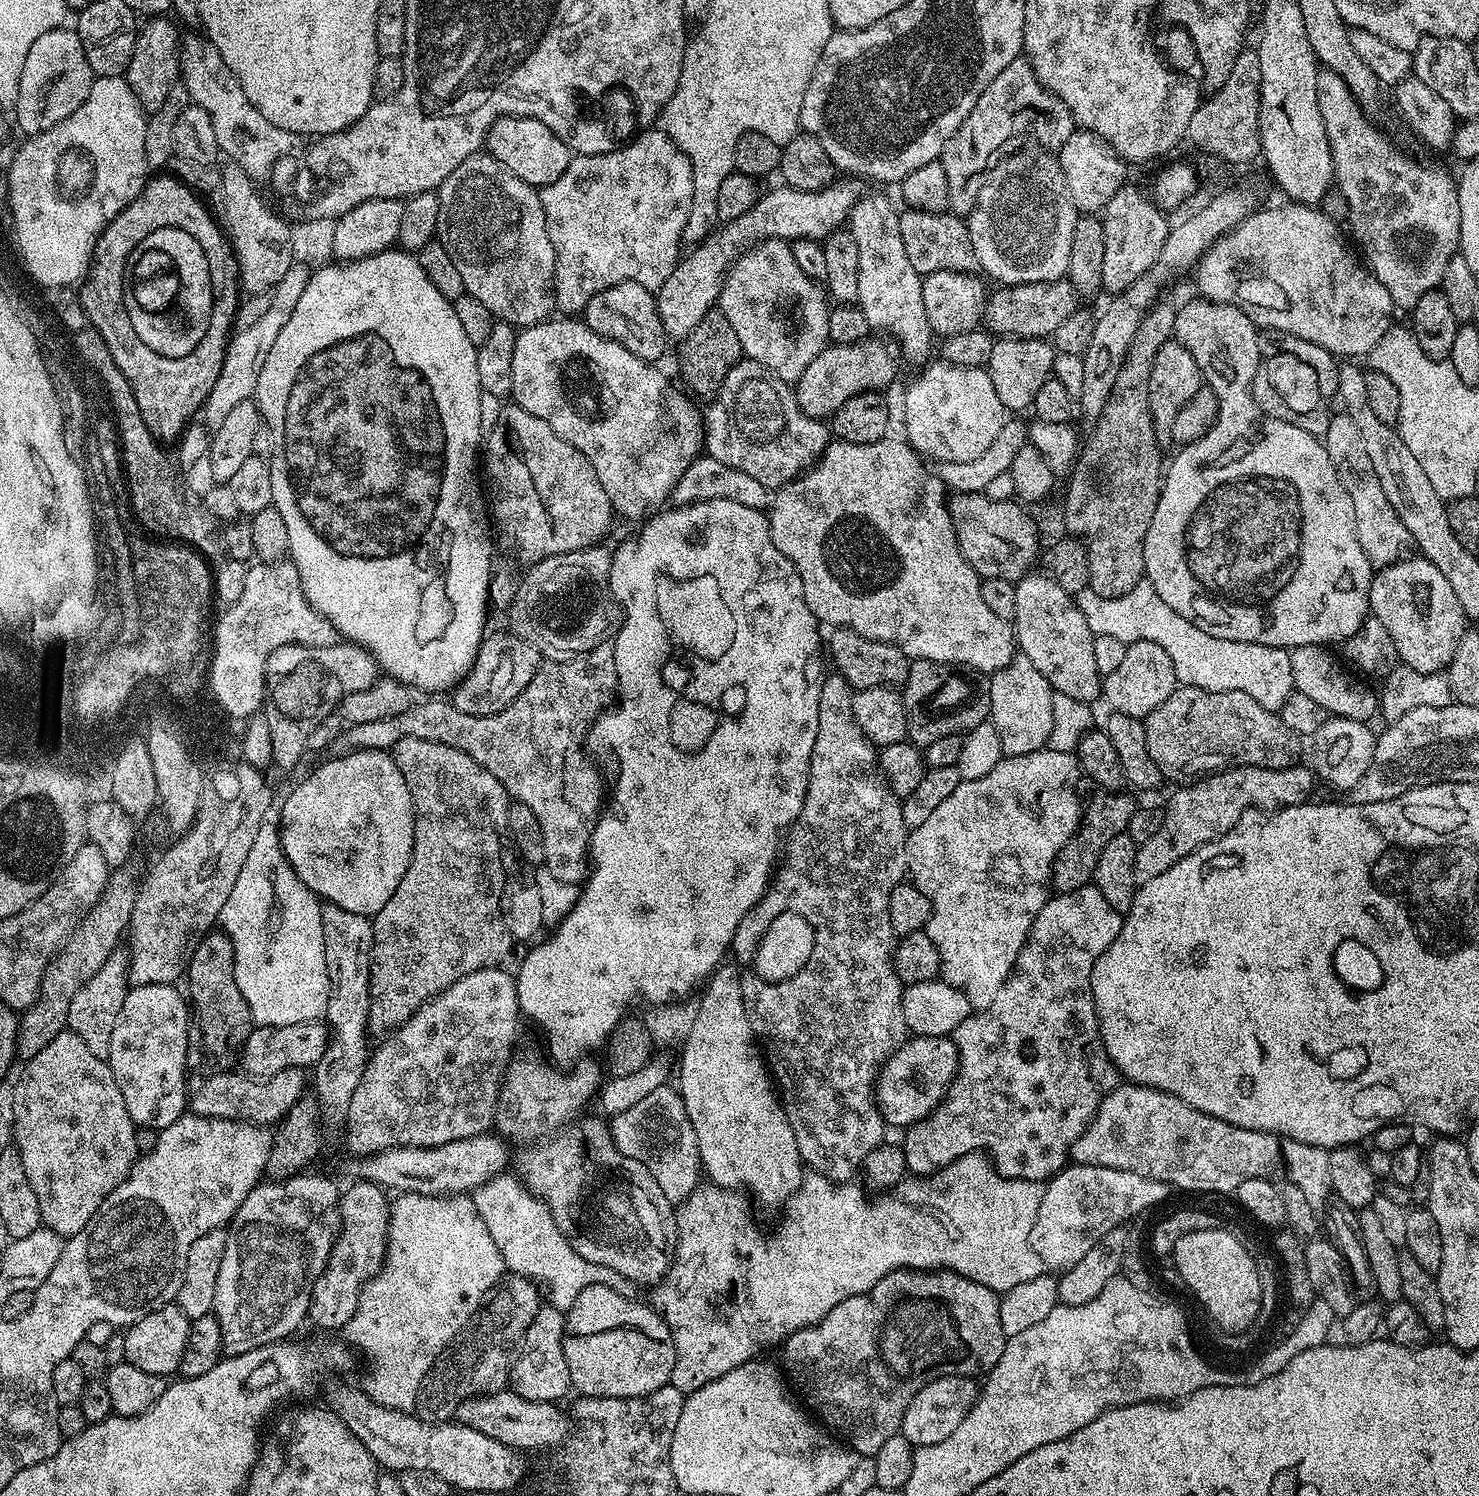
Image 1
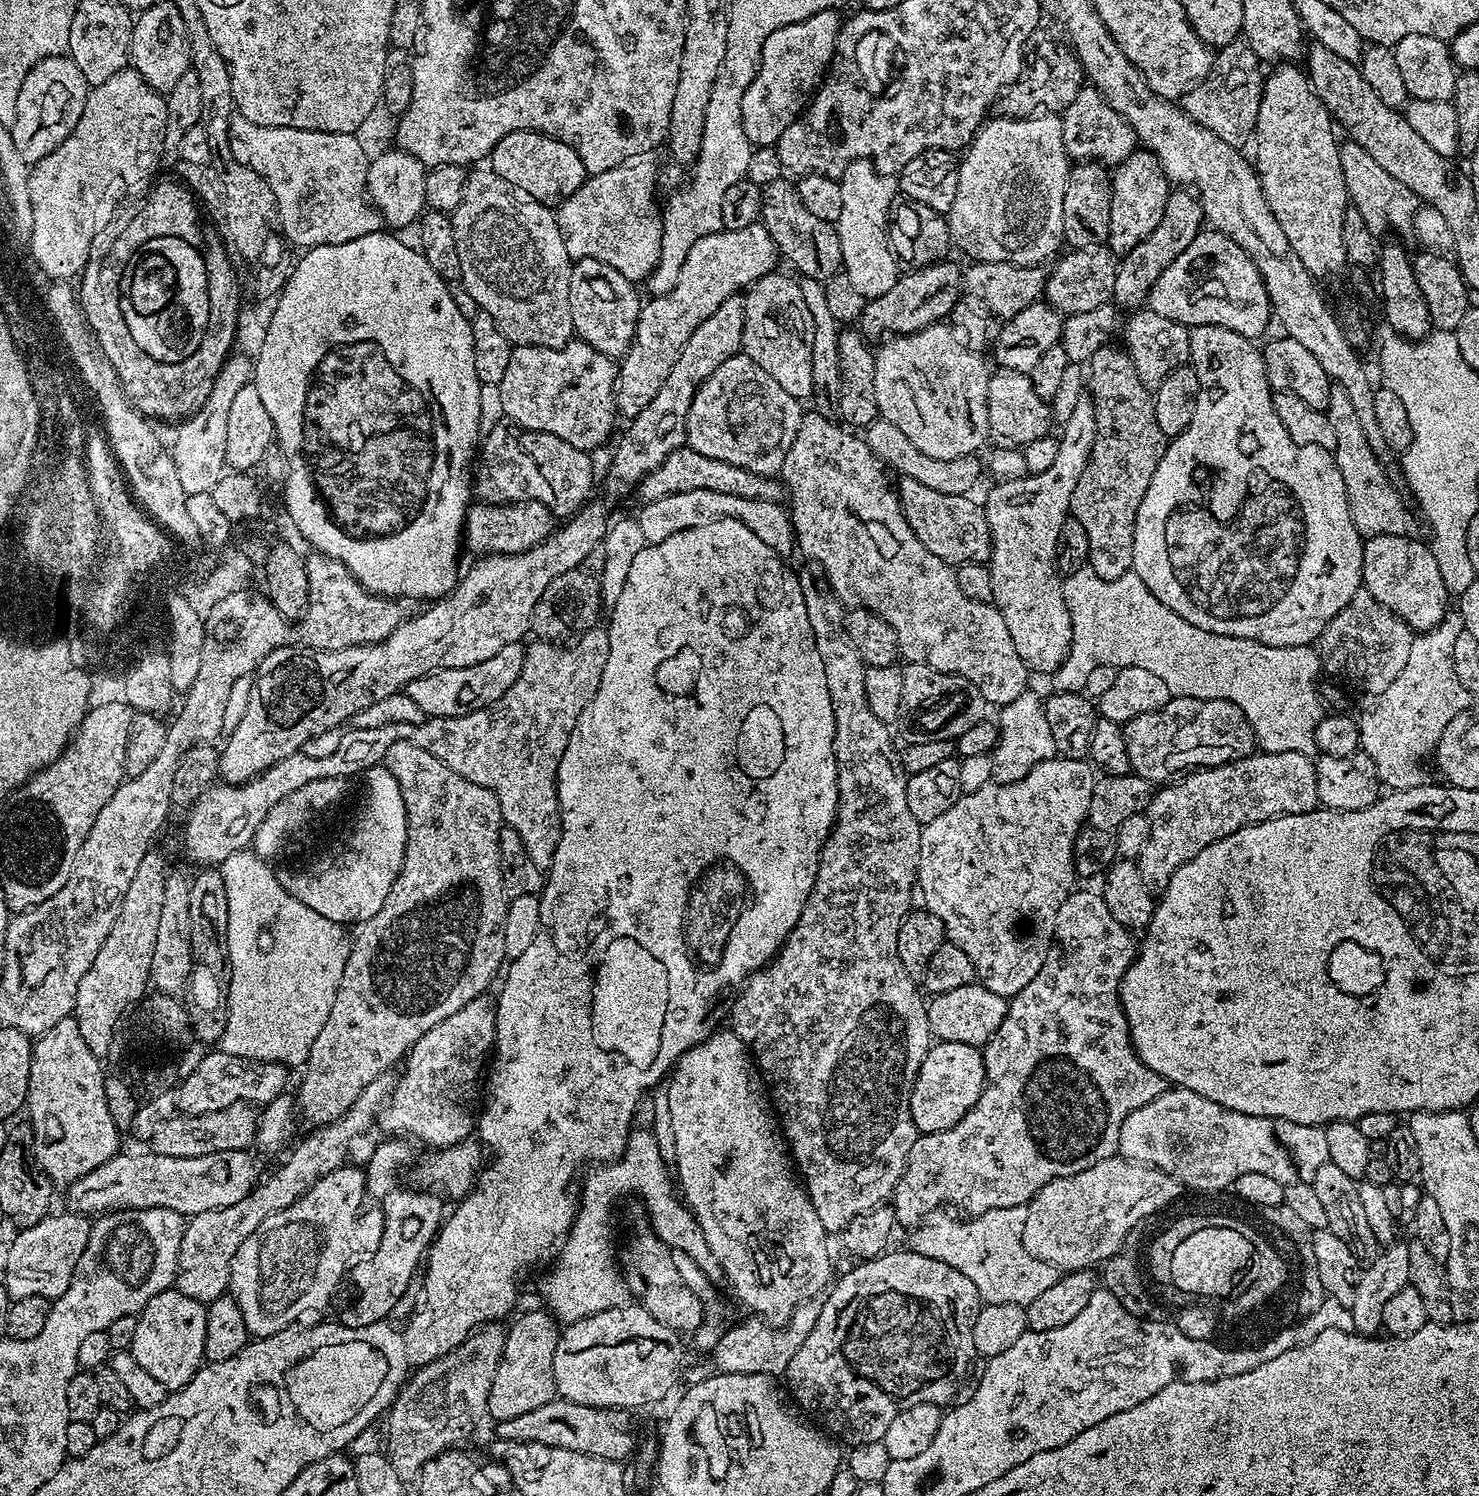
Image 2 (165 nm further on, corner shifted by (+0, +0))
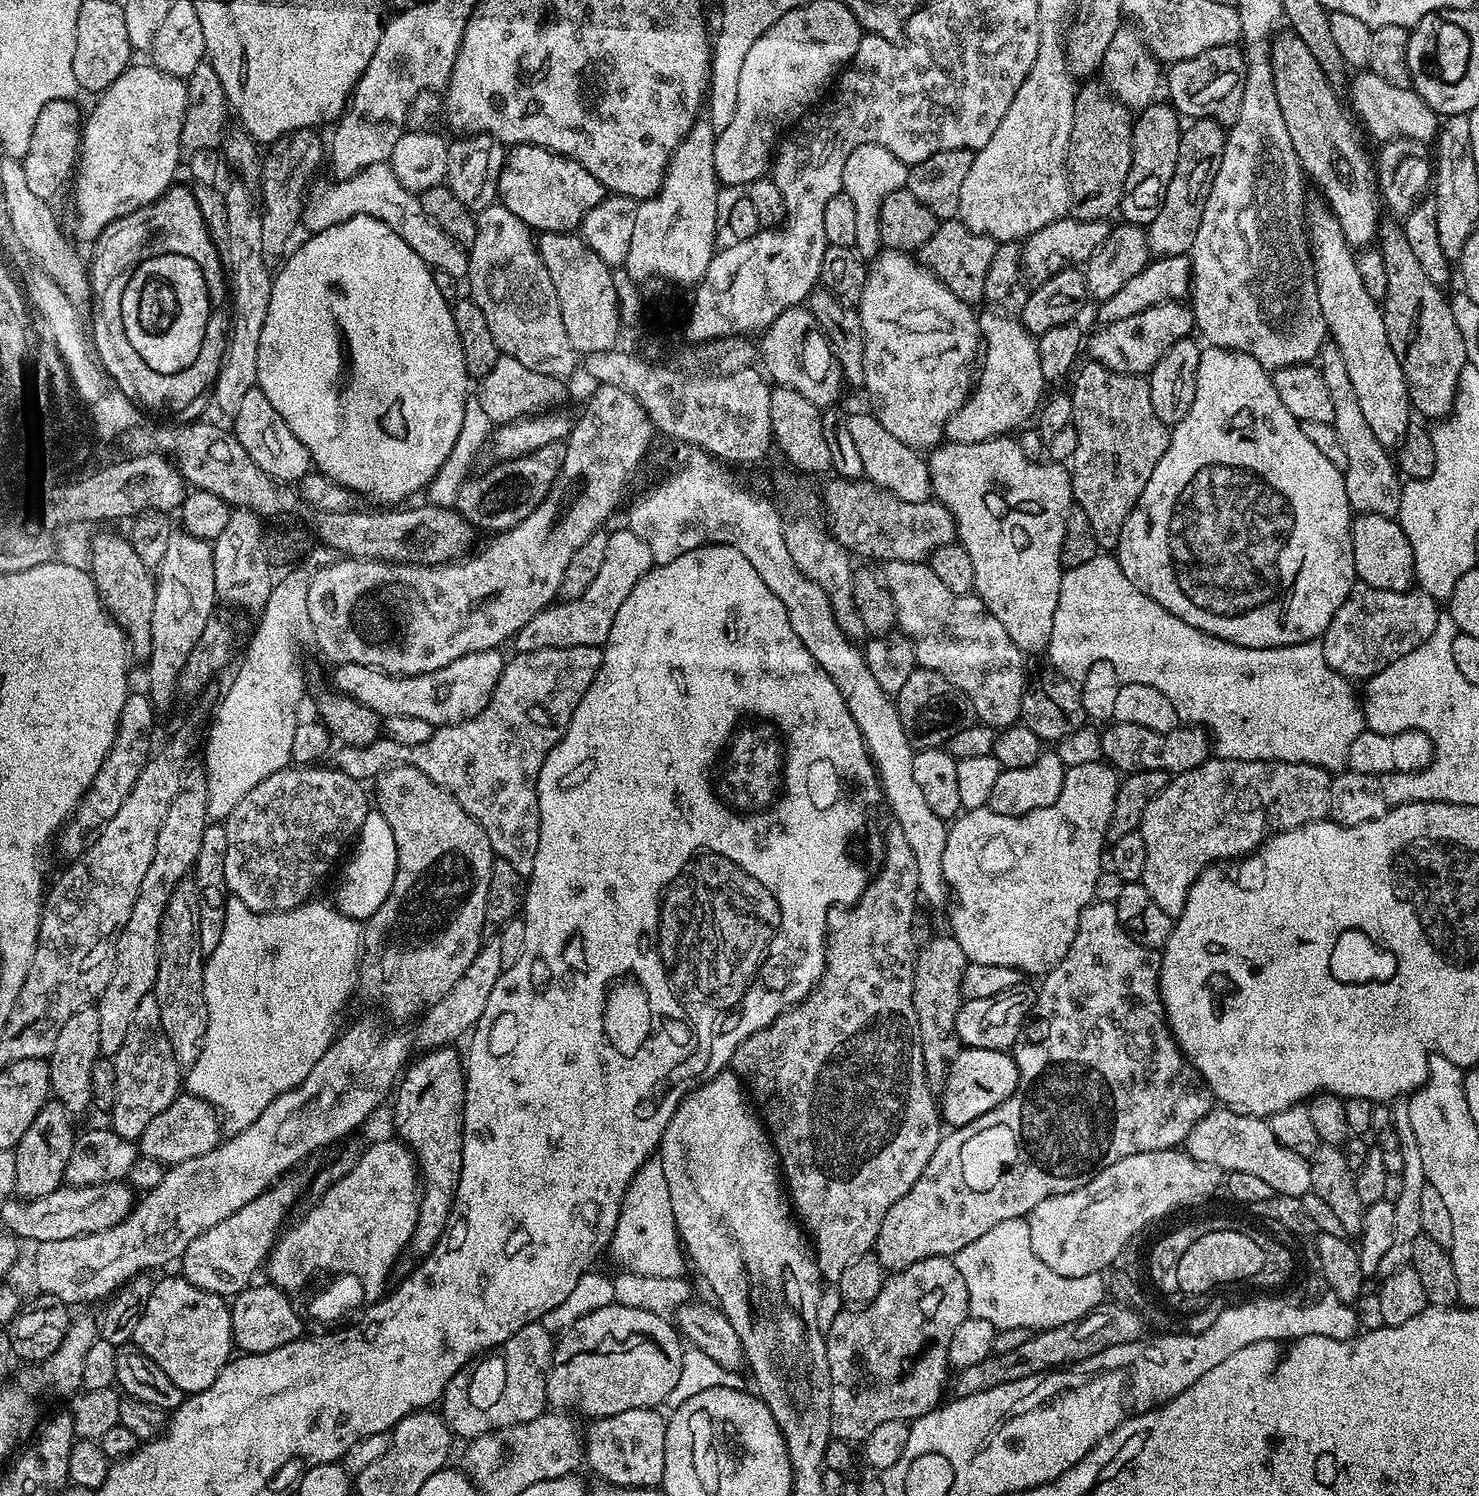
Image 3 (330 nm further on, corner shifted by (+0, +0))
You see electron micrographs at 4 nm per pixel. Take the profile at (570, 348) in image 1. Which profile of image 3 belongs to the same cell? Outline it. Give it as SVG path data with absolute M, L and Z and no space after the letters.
M501 355L500 360L494 362L494 370L490 370L490 374L486 374L478 381L478 398L482 402L482 410L486 410L486 418L490 418L493 425L499 426L563 405L560 403L568 396L564 384L563 379L543 376L522 366L522 362Z

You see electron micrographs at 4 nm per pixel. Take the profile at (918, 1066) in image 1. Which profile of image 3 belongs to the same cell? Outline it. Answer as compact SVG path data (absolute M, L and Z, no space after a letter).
M961 1047L944 1079L943 1089L938 1096L938 1111L945 1125L960 1128L1006 1102L1017 1086L1018 1066L1015 1055L1007 1051Z

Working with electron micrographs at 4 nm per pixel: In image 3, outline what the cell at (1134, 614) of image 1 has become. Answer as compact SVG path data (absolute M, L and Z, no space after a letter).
M1098 554L1090 558L1090 562L1082 562L1082 566L1074 566L1067 569L1060 577L1060 593L1058 594L1058 610L1054 610L1054 630L1050 630L1050 642L1046 649L1047 663L1055 668L1065 680L1069 682L1079 682L1086 678L1086 670L1094 666L1094 662L1110 662L1114 670L1118 670L1118 678L1121 684L1133 684L1142 682L1142 686L1154 686L1154 690L1162 690L1166 698L1170 698L1174 710L1178 710L1178 718L1188 726L1203 728L1210 737L1211 747L1215 755L1222 760L1277 760L1278 762L1294 762L1295 764L1309 764L1325 768L1329 774L1339 774L1348 767L1348 755L1350 745L1354 743L1354 738L1366 730L1364 723L1364 710L1361 697L1350 683L1347 676L1338 674L1326 662L1323 643L1315 640L1305 640L1301 644L1294 646L1282 646L1281 648L1243 648L1237 644L1226 642L1217 636L1206 634L1186 622L1182 618L1174 618L1170 610L1158 606L1154 598L1142 594L1126 574L1122 574L1122 566L1112 554Z

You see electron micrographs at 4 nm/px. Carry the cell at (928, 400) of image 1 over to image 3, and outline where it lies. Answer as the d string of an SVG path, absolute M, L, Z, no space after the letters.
M884 250L871 261L870 268L868 281L862 290L858 311L864 335L864 382L862 388L863 391L868 391L868 400L872 403L871 415L875 416L876 421L886 430L890 430L890 434L894 434L894 438L898 438L898 442L917 450L931 450L944 440L946 422L963 406L964 401L970 395L970 389L974 384L974 365L977 363L978 353L982 348L980 321L973 305L962 302L962 298L958 298L958 294L954 294L941 280L936 279L931 272L925 270L915 255Z

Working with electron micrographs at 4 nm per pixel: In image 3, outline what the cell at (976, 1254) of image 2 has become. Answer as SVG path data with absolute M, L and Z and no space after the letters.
M1024 1218L998 1222L994 1230L986 1230L986 1234L970 1242L970 1246L962 1246L954 1259L958 1274L966 1281L969 1313L990 1322L998 1330L1041 1330L1074 1323L1106 1300L1106 1280L1101 1273L1082 1274L1082 1278L1054 1274L1054 1270L1034 1254L1034 1246L1030 1246L1030 1226Z

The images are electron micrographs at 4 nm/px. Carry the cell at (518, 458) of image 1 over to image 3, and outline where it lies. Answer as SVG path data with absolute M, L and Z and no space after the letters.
M551 444L513 460L493 463L489 472L459 485L454 507L475 529L489 528L492 534L506 532L515 524L522 523L541 504L556 483L556 476L563 465L564 453L560 444Z

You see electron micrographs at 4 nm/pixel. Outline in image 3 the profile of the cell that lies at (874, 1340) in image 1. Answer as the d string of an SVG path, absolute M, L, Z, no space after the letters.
M931 1256L925 1260L914 1262L914 1266L906 1266L900 1272L891 1273L885 1279L882 1290L878 1290L878 1298L874 1298L874 1302L870 1302L865 1308L859 1310L842 1310L838 1314L838 1318L834 1318L832 1325L826 1329L826 1354L828 1355L830 1382L832 1383L830 1414L832 1415L833 1437L837 1440L862 1442L870 1434L870 1430L874 1430L882 1422L894 1422L895 1420L911 1422L937 1407L945 1399L946 1389L950 1384L950 1365L948 1362L950 1338L954 1338L954 1330L958 1330L958 1326L962 1326L962 1322L967 1320L969 1315L966 1281L962 1279L962 1274L958 1274L955 1259L947 1256Z

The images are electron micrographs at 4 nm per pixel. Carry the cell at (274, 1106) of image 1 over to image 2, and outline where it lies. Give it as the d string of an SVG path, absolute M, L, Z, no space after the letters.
M246 1102L235 1103L210 1114L186 1116L177 1114L166 1121L148 1142L149 1151L167 1157L202 1157L204 1154L220 1153L222 1150L247 1151L256 1139L259 1124L257 1109Z

